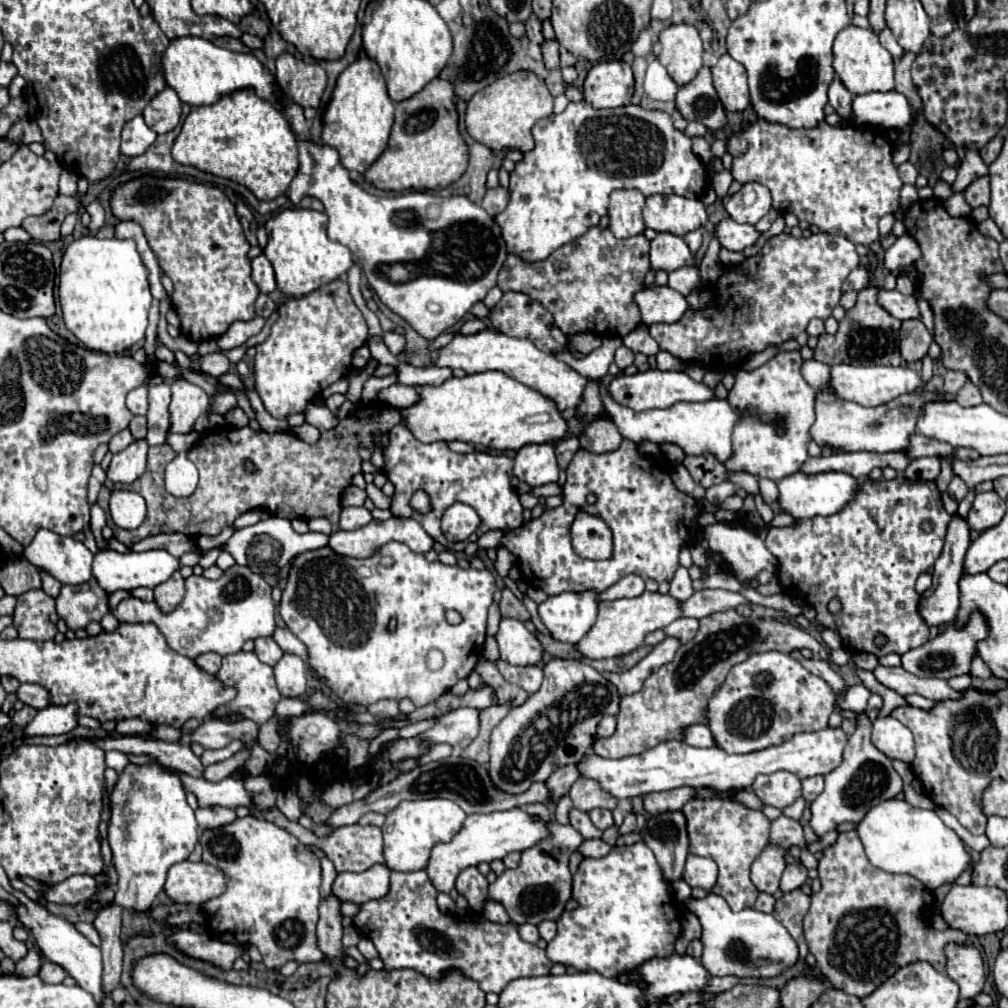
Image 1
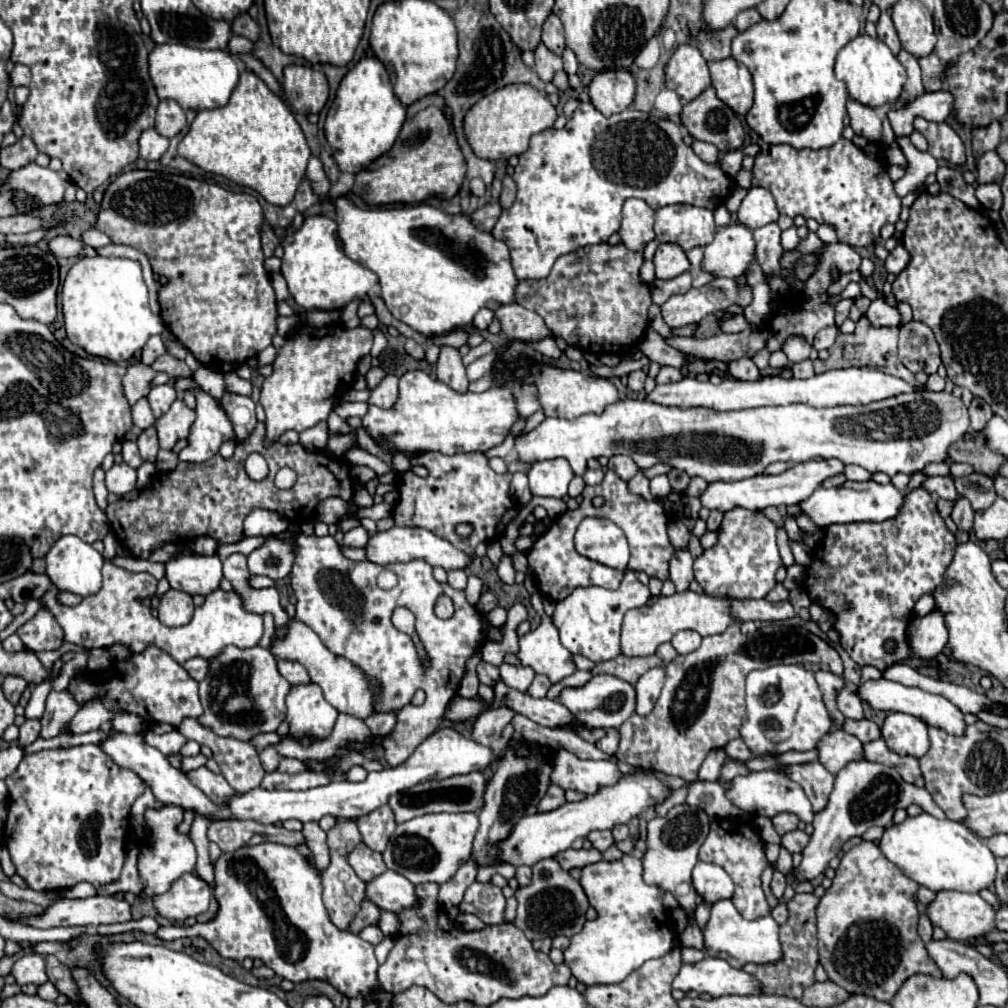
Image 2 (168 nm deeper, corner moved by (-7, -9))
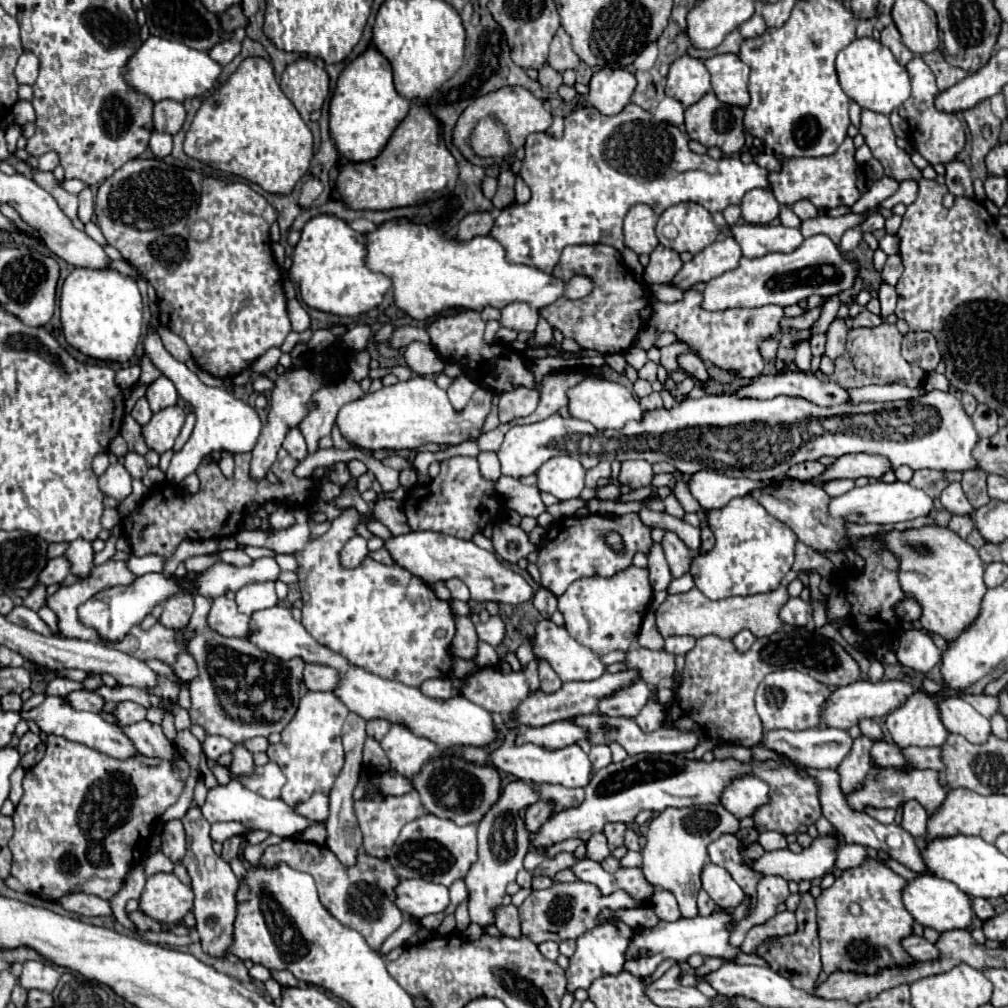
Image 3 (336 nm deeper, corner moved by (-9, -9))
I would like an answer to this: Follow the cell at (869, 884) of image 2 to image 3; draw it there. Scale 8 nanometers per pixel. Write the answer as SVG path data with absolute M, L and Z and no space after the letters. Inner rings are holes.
M867 856L863 864L855 868L843 870L843 874L835 880L835 884L815 900L817 904L817 924L819 924L819 940L821 940L821 962L823 970L827 974L833 974L837 970L841 972L861 972L861 974L877 974L885 968L901 968L915 964L915 960L905 952L901 942L913 934L913 916L907 912L903 904L903 890L907 886L907 880L899 874L895 874L885 862ZM851 904L857 904L861 908L859 914L851 914Z

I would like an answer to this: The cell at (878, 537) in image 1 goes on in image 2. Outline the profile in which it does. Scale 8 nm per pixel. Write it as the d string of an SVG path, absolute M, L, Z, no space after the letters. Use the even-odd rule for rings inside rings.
M917 488L913 492L907 494L907 504L903 504L903 512L899 512L899 516L891 518L891 520L885 520L885 522L853 522L853 524L831 524L827 530L825 530L825 540L823 540L823 546L821 546L821 552L819 556L815 558L815 564L807 570L807 578L805 578L805 588L811 596L811 600L819 602L821 606L829 608L835 612L837 616L837 622L835 622L835 630L841 634L841 646L845 648L845 652L859 664L859 666L875 666L877 670L885 672L891 664L903 660L903 658L909 658L909 644L907 644L907 636L905 636L905 630L907 630L907 624L909 624L909 618L911 618L911 612L913 612L913 606L915 602L923 596L923 594L929 594L933 592L941 582L943 582L943 572L947 570L947 564L951 562L951 556L955 552L955 536L947 530L943 518L939 516L937 512L937 506L935 506L935 500L931 498L929 492L925 492L923 488ZM885 642L895 642L895 648L893 650L887 650L885 648Z

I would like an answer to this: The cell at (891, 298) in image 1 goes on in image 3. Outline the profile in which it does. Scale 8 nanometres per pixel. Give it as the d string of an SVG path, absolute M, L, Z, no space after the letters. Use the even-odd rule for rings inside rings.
M865 308L865 310L861 310L861 314L855 320L849 320L849 326L851 328L857 328L857 326L881 326L883 322L885 322L885 318L881 314L873 314L873 312L869 312Z

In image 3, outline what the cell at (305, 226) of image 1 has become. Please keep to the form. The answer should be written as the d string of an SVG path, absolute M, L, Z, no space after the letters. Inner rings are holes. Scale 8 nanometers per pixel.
M331 214L311 218L301 230L301 240L293 250L289 280L297 286L301 300L309 308L337 316L359 316L381 304L391 280L385 274L371 272L365 266L365 236L355 232L347 222Z

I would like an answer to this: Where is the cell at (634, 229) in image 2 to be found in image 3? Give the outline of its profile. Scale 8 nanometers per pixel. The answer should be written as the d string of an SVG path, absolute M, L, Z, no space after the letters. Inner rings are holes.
M635 204L625 216L625 246L637 254L651 254L659 244L655 236L657 218L647 204Z

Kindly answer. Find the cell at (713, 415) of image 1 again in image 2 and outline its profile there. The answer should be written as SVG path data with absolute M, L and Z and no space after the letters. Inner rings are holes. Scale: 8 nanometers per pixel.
M911 392L911 394L899 394L899 396L893 396L893 398L885 398L885 400L877 400L877 402L871 402L867 406L835 406L835 408L813 408L813 406L807 406L807 404L789 404L789 406L767 406L767 408L749 408L749 410L733 410L733 412L719 412L719 410L711 410L711 408L701 408L701 406L695 406L695 408L677 408L677 406L661 406L661 404L655 404L655 402L649 402L649 400L619 400L611 406L605 408L603 414L583 414L579 418L573 418L573 420L563 420L563 418L545 418L537 428L533 428L531 432L527 434L521 434L515 438L515 450L517 450L517 460L519 462L539 462L539 460L551 460L551 458L567 458L573 472L577 476L583 476L585 470L587 470L587 460L591 458L611 458L611 456L617 456L617 454L627 454L635 460L635 464L639 464L639 468L649 468L649 466L655 466L657 462L665 462L673 468L679 468L683 472L687 472L689 476L701 476L703 480L707 482L715 482L715 480L743 480L743 478L751 478L751 476L757 476L757 474L763 474L763 470L773 464L773 462L793 462L793 464L799 464L799 462L807 462L807 460L813 460L813 458L837 458L837 460L843 460L845 464L857 464L869 472L885 472L889 476L895 476L897 472L903 472L903 474L913 474L917 470L923 470L927 464L931 462L947 462L949 460L949 446L955 444L959 438L963 438L965 434L969 432L969 416L967 416L967 408L965 404L961 402L961 398L955 398L953 394L949 392Z

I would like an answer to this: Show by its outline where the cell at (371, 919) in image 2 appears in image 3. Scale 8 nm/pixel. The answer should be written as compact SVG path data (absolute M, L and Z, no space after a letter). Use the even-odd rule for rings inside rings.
M281 840L279 844L265 848L265 852L261 856L261 864L275 866L277 860L287 862L295 870L309 872L317 882L317 890L319 890L319 898L321 898L323 906L341 924L359 932L373 950L379 950L381 944L385 942L385 938L401 926L403 914L393 904L393 888L397 886L399 878L395 876L391 864L387 860L373 858L369 854L361 854L361 856L357 856L357 864L353 868L343 868L341 862L335 858L335 854L329 852L325 846L317 846L317 844L303 842L303 840ZM369 892L381 894L377 904L373 902Z

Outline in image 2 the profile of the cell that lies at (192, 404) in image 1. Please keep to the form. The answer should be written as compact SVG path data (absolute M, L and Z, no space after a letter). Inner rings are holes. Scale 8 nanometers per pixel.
M175 400L169 408L169 414L163 414L155 422L159 446L163 450L171 450L179 438L187 438L191 420L195 420L195 412L189 410L183 400Z

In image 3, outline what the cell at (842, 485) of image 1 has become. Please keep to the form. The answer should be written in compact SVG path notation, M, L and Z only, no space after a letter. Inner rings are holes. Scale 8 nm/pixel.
M871 482L863 488L853 488L841 496L831 498L829 502L829 514L837 518L845 518L855 524L891 524L891 522L903 522L913 520L917 516L927 516L933 508L933 498L929 498L923 490L913 488L905 482Z

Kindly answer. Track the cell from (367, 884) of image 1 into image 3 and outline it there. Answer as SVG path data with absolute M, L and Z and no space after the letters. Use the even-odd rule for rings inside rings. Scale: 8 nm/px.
M401 880L397 884L397 908L405 916L423 918L427 914L439 914L449 906L449 892L441 884L427 880Z

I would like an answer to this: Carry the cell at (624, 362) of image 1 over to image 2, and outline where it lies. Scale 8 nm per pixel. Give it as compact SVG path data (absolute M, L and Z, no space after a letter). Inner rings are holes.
M635 370L635 372L631 372L627 378L629 378L629 380L627 380L629 390L633 390L633 392L641 392L641 390L643 390L643 382L645 382L645 378L647 378L647 374L645 374L643 370Z

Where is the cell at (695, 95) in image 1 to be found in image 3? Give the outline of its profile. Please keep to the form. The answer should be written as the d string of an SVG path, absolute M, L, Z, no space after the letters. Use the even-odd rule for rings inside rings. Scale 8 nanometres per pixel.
M707 92L697 104L685 108L685 130L691 140L701 142L705 148L717 146L725 156L737 154L745 144L743 132L743 108L729 106L717 100L715 92Z

